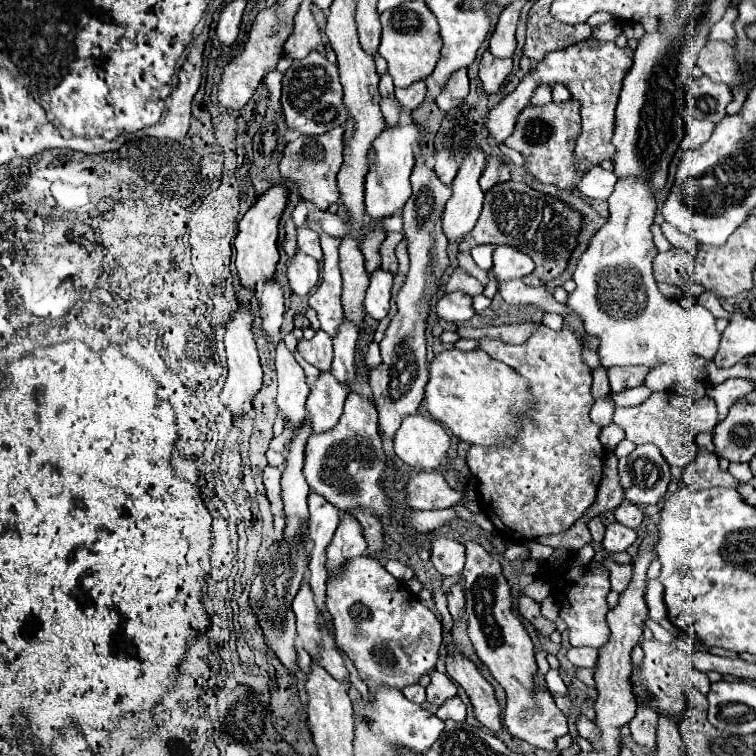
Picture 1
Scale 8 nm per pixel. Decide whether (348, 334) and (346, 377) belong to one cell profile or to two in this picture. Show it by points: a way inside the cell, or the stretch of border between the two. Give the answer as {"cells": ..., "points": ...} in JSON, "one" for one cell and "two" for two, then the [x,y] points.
{"cells":"one","points":[[349,376]]}

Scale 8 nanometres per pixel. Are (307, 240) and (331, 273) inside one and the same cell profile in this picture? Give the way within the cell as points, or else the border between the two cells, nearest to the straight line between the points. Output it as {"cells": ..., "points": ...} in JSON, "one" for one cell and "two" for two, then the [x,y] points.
{"cells":"two","points":[[309,226],[311,229],[313,229],[313,231],[316,231],[317,235],[319,235],[320,237],[322,252],[324,253],[323,260]]}

